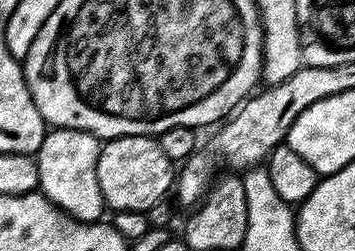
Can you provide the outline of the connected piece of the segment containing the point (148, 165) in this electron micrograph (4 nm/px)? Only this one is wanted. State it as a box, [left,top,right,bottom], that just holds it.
[97,137,173,213]

